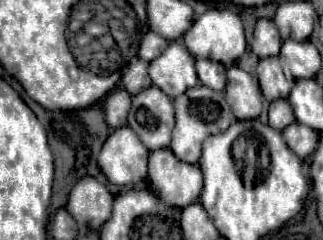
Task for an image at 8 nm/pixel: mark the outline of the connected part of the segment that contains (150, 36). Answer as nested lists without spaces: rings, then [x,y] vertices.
[[[147,31],[145,37],[141,39],[141,45],[139,45],[139,57],[143,61],[153,61],[155,57],[159,57],[159,53],[163,53],[163,49],[169,45],[167,39],[159,37],[157,33],[153,31]]]

